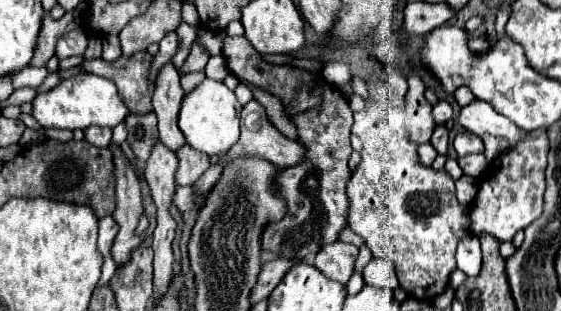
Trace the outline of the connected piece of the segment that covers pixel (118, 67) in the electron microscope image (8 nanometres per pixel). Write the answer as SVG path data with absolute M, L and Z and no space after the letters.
M137 52L129 58L121 56L115 62L105 60L85 60L81 64L83 72L105 76L113 80L119 88L119 94L125 98L125 104L133 114L147 114L151 110L153 84L147 82L147 70L151 64L151 54Z

